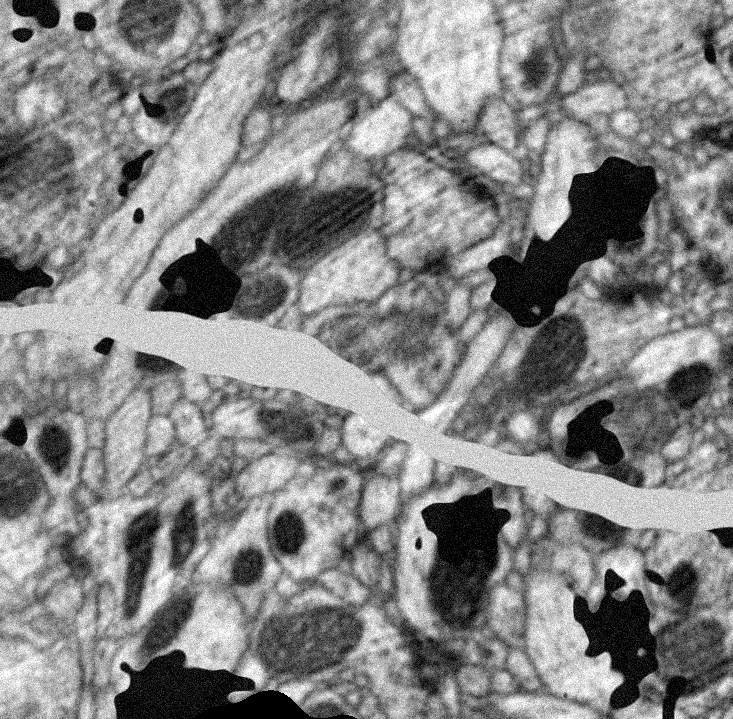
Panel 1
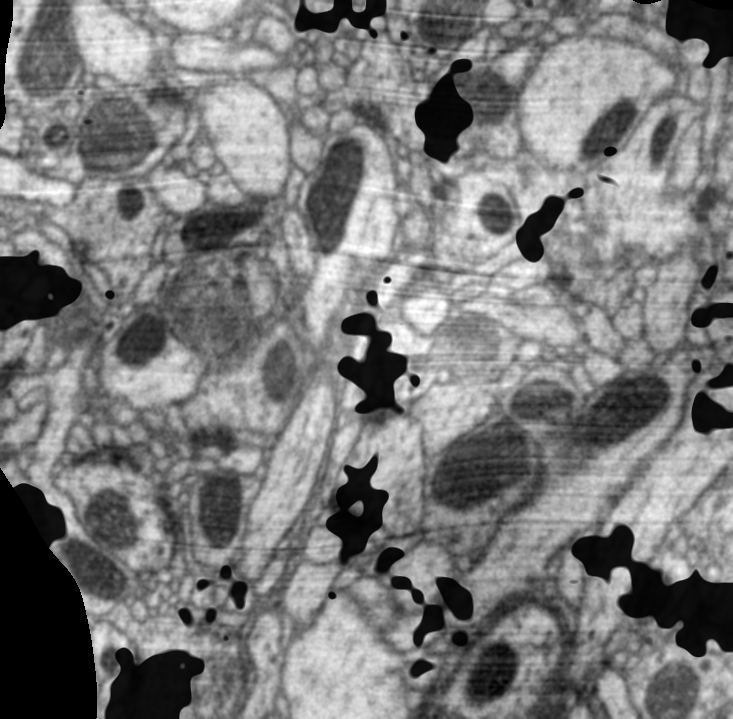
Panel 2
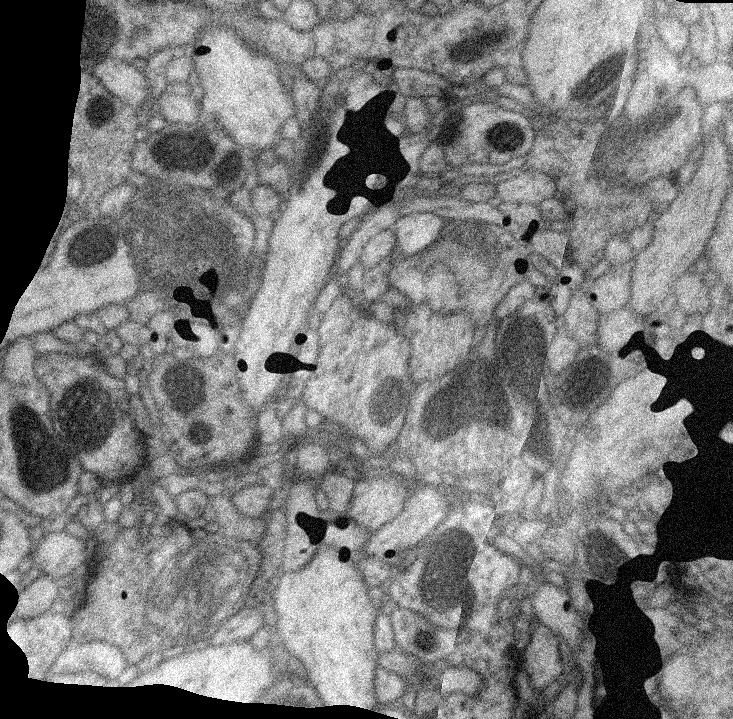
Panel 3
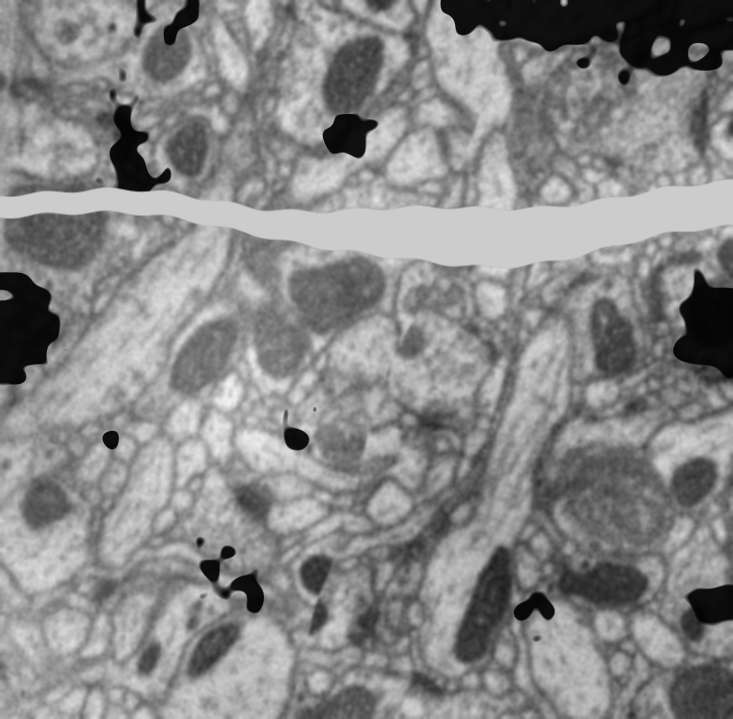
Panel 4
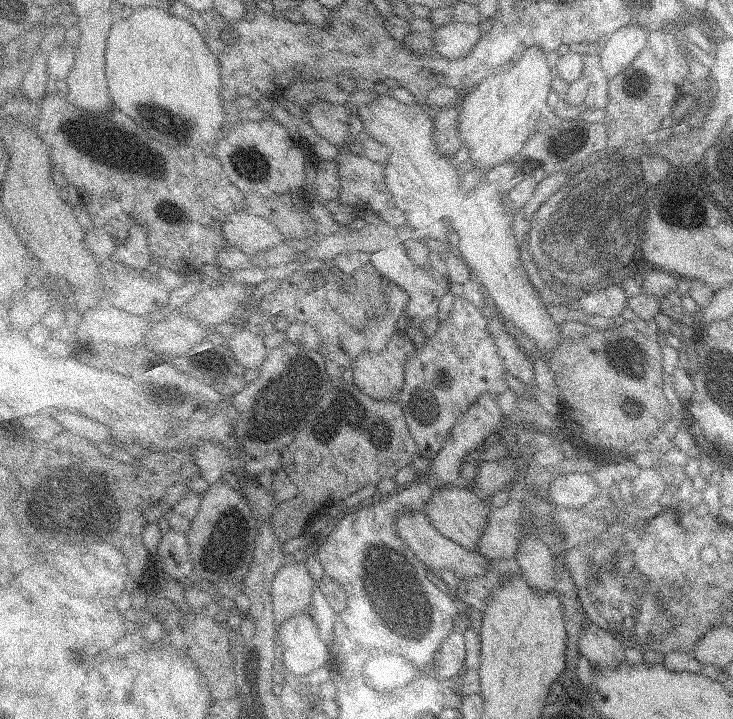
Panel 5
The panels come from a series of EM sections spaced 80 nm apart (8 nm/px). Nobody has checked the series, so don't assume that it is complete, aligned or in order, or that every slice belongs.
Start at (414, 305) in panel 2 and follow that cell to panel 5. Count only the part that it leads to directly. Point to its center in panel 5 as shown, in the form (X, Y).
(425, 289)

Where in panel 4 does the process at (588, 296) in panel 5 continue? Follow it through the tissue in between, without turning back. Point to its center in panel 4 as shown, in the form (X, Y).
(599, 393)

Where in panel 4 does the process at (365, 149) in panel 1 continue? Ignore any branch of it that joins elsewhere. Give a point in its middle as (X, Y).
(421, 156)

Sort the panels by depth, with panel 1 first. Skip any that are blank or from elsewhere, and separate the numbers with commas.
1, 2, 4, 3, 5

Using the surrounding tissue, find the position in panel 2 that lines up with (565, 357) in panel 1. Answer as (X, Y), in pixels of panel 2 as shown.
(277, 362)

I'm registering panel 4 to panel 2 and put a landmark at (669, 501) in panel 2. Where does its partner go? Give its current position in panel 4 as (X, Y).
(177, 249)

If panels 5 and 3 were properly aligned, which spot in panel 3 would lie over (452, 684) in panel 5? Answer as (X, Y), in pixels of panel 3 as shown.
(406, 658)

